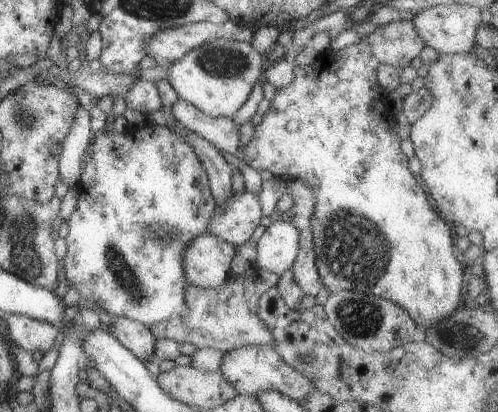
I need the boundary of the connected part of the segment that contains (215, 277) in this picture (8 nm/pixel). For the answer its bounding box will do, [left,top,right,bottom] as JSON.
[182,234,236,289]

